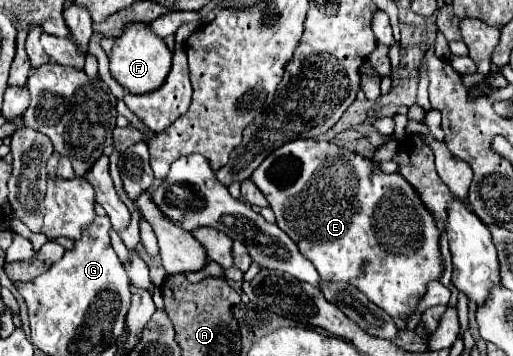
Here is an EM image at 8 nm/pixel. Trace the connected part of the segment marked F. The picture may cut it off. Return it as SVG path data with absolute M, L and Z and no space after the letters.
M129 22L125 24L123 34L113 44L113 50L109 54L109 70L111 76L131 94L153 92L165 82L171 70L171 52L165 40L151 30L149 22Z

